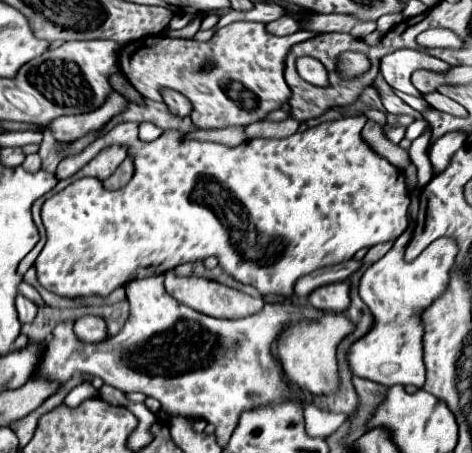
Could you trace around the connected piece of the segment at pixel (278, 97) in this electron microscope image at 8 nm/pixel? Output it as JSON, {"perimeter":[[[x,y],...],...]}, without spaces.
{"perimeter":[[[235,21],[217,29],[215,37],[207,43],[161,35],[139,39],[121,47],[119,67],[133,87],[151,101],[159,101],[165,87],[183,93],[193,105],[191,119],[199,129],[251,125],[289,99],[289,85],[283,79],[285,55],[295,43],[313,35],[311,31],[297,31],[277,37],[267,33],[263,23]]]}

